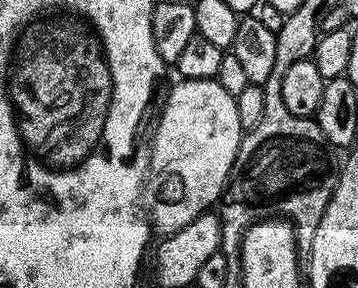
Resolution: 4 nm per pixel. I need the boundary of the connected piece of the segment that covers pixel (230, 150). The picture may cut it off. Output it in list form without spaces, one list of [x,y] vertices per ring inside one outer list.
[[[180,79],[177,82],[177,87],[169,93],[168,99],[170,102],[166,105],[166,110],[162,113],[162,121],[160,123],[160,135],[155,139],[154,147],[154,163],[158,167],[162,167],[162,186],[159,187],[156,199],[152,205],[152,215],[150,214],[150,221],[153,228],[160,231],[159,234],[169,235],[176,232],[178,229],[184,228],[200,214],[203,214],[225,190],[227,181],[231,174],[233,161],[236,159],[237,149],[240,148],[240,142],[243,139],[243,127],[238,119],[238,109],[235,96],[226,93],[226,89],[222,89],[222,85],[217,83],[215,79],[203,79],[202,81],[194,81],[193,79]]]

